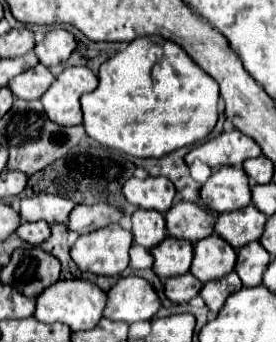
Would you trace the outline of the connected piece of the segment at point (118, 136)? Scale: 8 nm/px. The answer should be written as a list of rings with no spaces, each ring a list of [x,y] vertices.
[[[139,37],[99,67],[99,85],[81,97],[91,139],[133,157],[163,157],[207,139],[217,123],[219,87],[191,57],[163,37]]]

